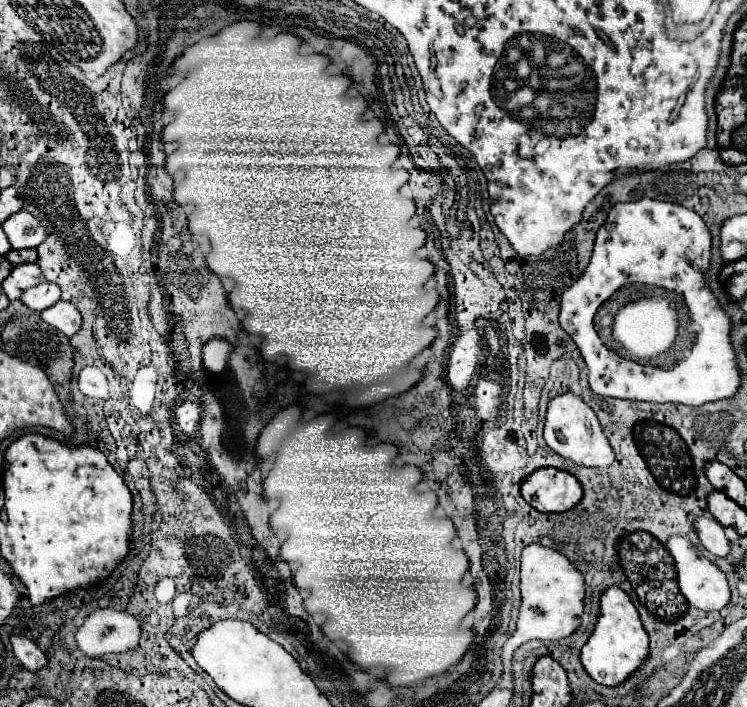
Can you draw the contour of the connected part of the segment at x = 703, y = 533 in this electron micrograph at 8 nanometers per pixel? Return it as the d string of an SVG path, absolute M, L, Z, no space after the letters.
M698 517L696 523L696 533L702 541L702 545L716 557L726 557L730 553L730 541L724 535L724 527L716 519L706 519Z

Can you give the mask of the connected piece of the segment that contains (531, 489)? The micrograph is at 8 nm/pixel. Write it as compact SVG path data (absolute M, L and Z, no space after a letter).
M546 467L522 481L522 497L544 513L564 513L582 499L580 481L568 471Z

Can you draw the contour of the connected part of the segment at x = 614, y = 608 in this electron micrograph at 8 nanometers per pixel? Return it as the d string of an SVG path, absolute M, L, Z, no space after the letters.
M608 587L600 599L600 615L594 633L582 647L582 665L586 673L600 685L618 687L634 675L648 659L648 633L640 621L636 607L620 587Z

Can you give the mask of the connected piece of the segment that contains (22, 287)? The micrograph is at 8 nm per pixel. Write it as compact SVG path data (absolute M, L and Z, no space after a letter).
M22 263L12 269L12 273L4 279L2 289L10 299L18 299L26 289L38 285L42 281L42 271L36 263Z

